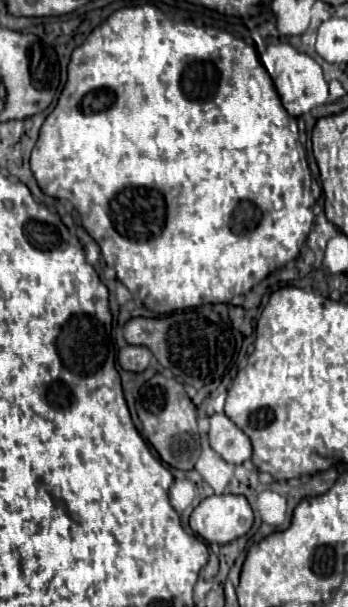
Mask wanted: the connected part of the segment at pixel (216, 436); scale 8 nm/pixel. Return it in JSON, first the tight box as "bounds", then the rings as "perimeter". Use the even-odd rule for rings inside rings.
{"bounds":[208,415,252,465],"perimeter":[[[226,415],[210,417],[208,439],[212,449],[232,465],[242,465],[252,457],[252,443]]]}

